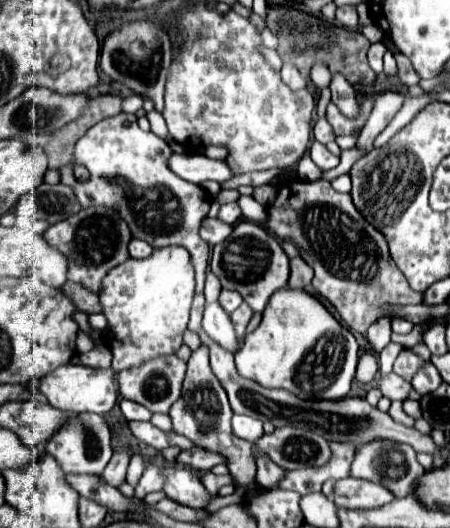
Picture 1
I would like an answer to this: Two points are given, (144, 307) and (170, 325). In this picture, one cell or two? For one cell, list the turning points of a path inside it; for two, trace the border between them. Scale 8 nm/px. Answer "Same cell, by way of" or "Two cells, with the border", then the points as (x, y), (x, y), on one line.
Same cell, by way of (162, 309)

